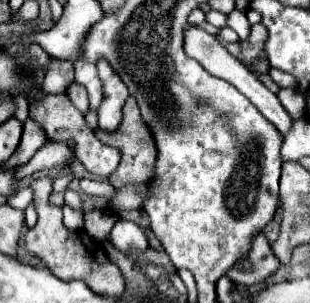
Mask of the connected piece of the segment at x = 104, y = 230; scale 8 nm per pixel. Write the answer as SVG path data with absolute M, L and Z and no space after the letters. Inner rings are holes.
M90 210L84 214L84 232L96 242L104 242L112 226L116 224L116 220L118 218L114 214L108 214L102 210Z

